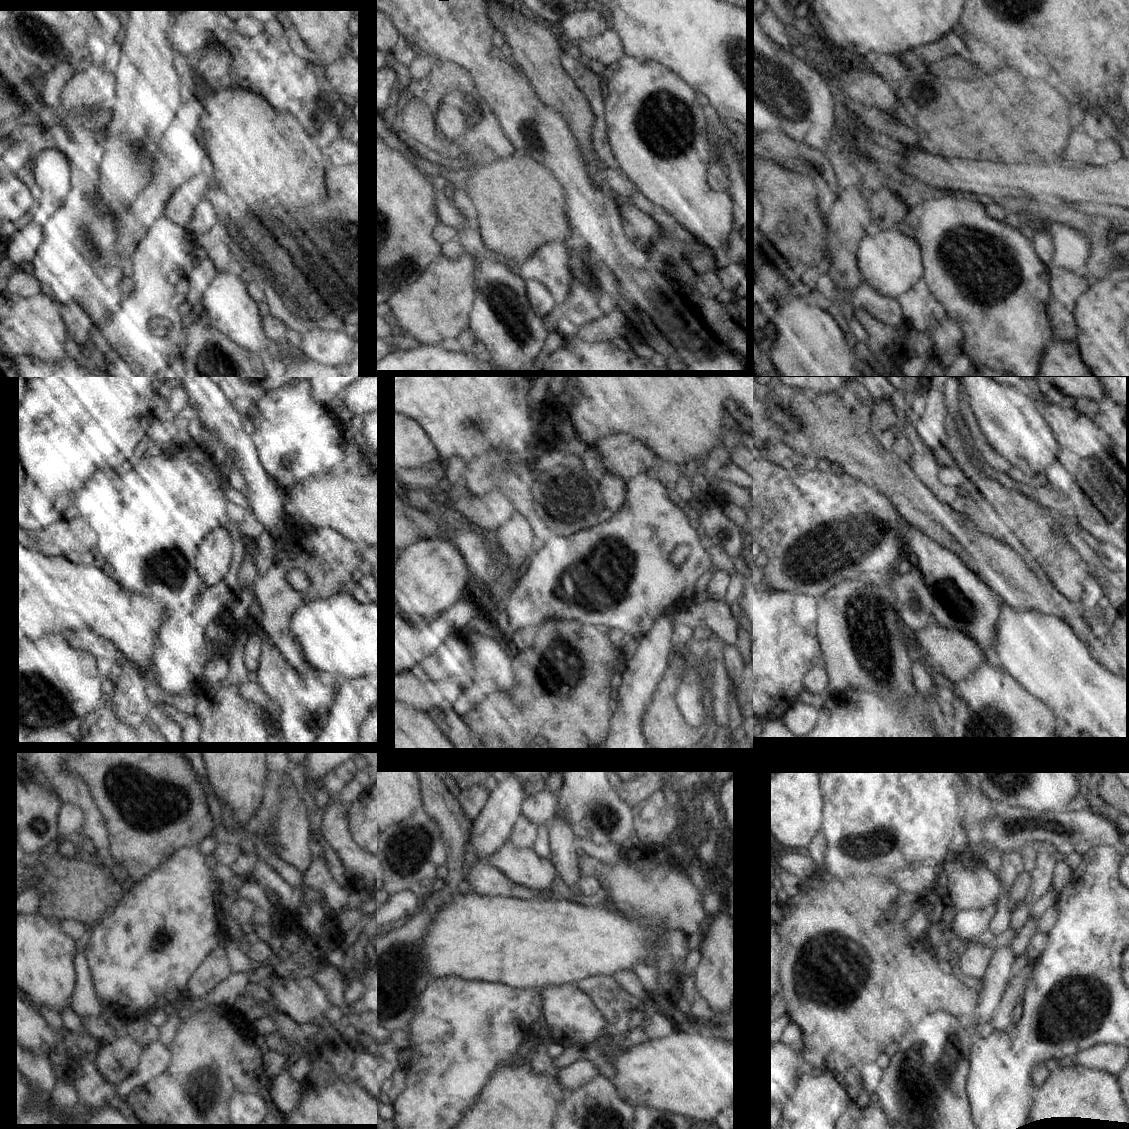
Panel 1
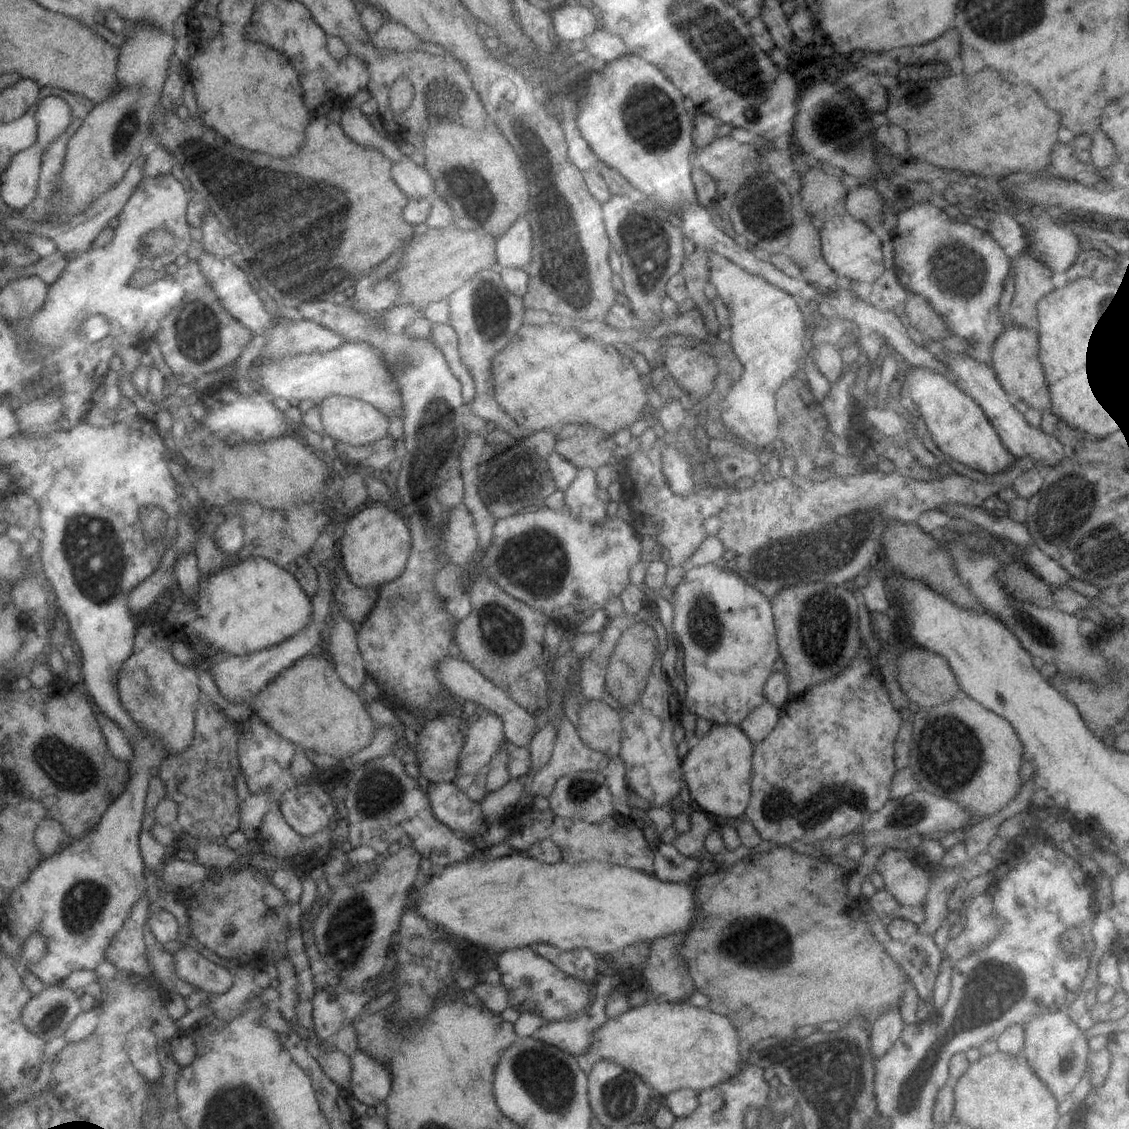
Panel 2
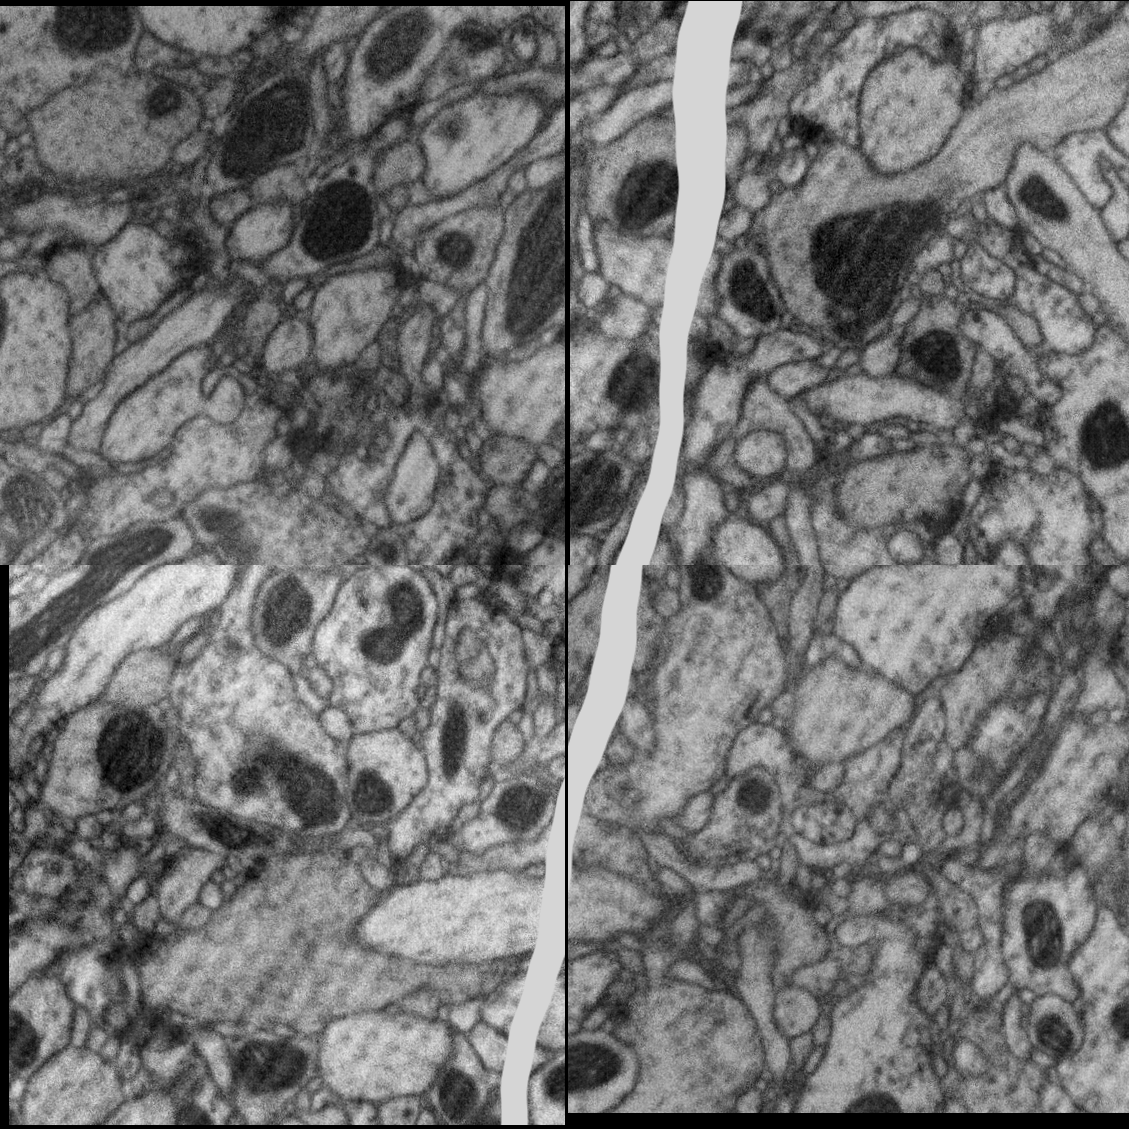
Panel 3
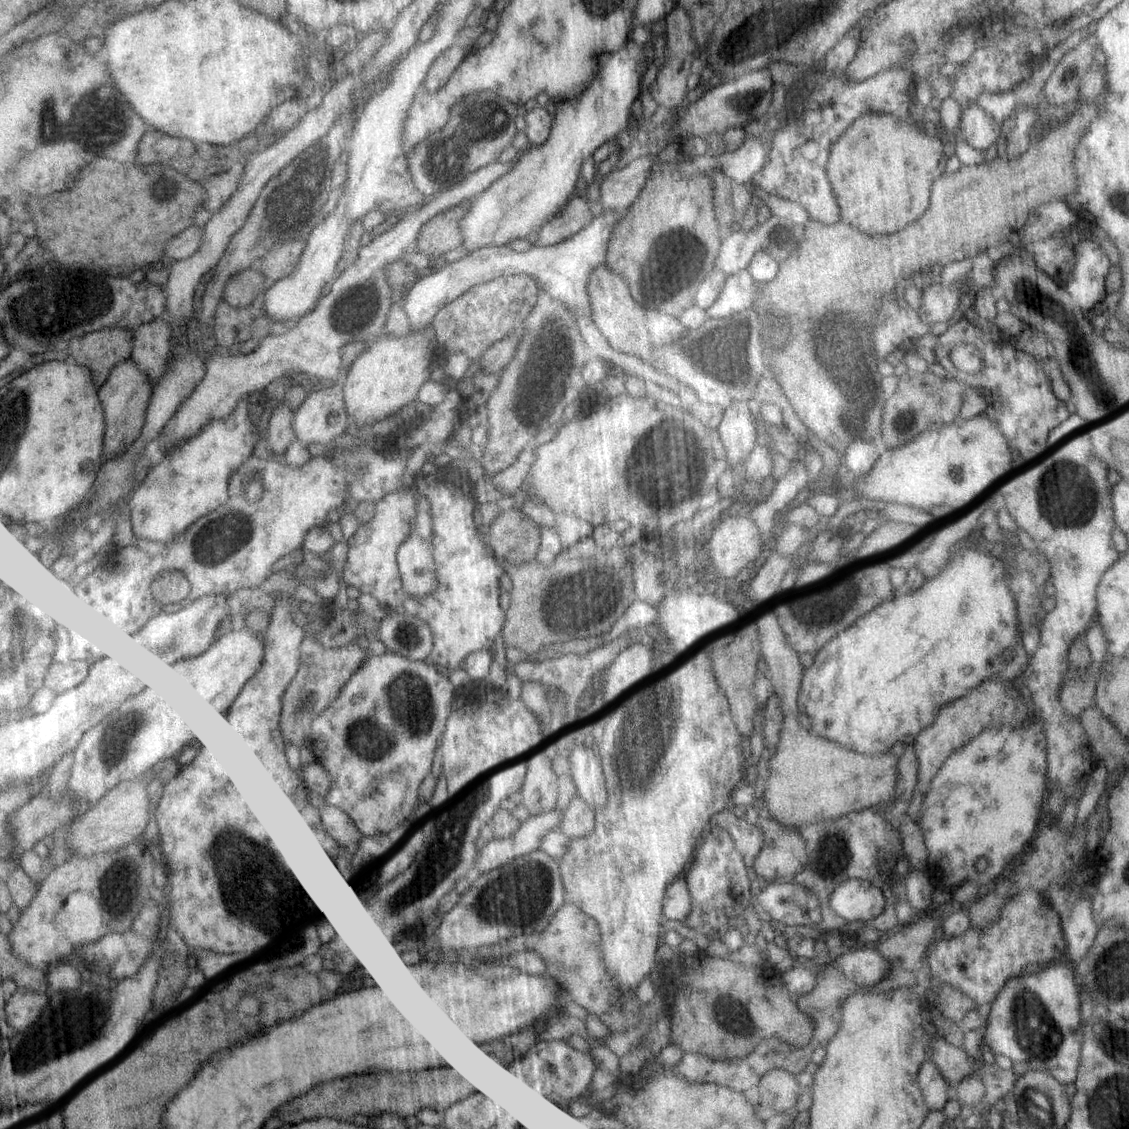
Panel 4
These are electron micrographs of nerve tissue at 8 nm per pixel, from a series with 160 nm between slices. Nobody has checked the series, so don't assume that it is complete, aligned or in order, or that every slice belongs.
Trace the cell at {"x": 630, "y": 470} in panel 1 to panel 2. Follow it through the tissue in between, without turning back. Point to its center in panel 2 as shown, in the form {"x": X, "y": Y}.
{"x": 585, "y": 447}

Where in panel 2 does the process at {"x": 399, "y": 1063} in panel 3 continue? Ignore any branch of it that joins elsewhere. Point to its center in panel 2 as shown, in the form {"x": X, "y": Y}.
{"x": 673, "y": 1046}

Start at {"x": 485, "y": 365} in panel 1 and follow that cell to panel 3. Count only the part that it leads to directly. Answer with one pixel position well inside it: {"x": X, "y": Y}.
{"x": 858, "y": 400}

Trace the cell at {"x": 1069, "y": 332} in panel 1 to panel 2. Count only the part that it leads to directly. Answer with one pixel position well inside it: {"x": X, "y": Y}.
{"x": 1034, "y": 280}

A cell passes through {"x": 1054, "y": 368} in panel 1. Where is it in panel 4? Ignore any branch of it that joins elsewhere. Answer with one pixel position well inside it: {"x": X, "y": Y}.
{"x": 124, "y": 397}

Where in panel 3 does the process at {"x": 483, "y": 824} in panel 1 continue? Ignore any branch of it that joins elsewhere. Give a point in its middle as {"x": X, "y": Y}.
{"x": 636, "y": 723}

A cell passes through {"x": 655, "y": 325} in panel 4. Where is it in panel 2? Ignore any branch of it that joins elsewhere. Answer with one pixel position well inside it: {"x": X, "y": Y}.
{"x": 434, "y": 265}

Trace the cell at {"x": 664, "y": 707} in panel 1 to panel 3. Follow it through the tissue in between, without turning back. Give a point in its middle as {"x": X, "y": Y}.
{"x": 507, "y": 744}

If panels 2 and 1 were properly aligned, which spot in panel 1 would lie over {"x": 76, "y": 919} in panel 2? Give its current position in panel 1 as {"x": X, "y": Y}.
{"x": 157, "y": 950}

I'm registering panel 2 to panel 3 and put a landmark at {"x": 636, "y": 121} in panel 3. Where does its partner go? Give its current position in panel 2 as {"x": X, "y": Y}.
{"x": 473, "y": 103}

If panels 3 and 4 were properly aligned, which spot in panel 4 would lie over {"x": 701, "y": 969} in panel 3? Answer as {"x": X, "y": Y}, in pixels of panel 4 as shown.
{"x": 681, "y": 1059}

